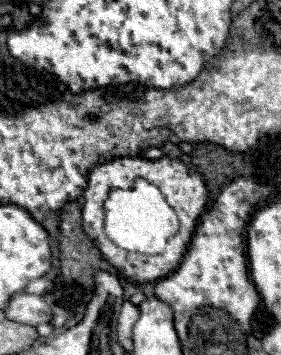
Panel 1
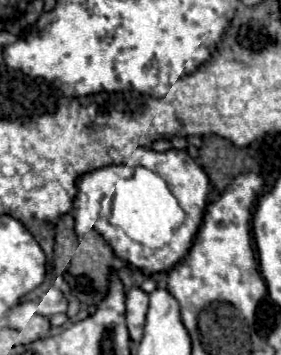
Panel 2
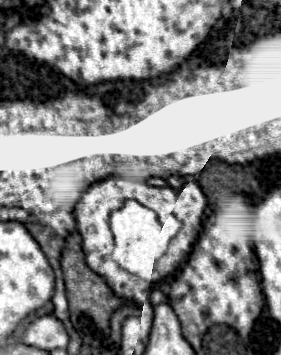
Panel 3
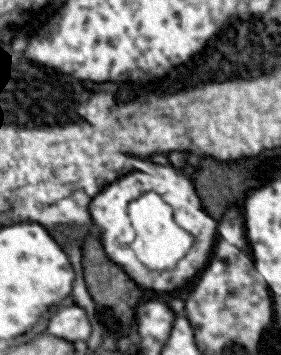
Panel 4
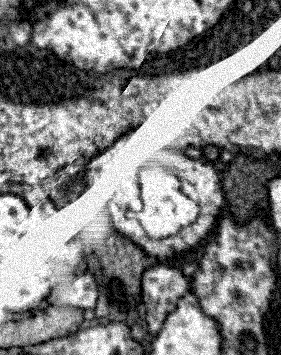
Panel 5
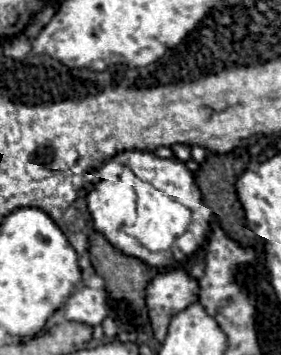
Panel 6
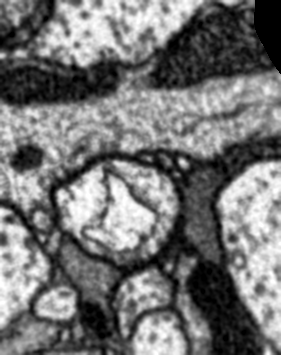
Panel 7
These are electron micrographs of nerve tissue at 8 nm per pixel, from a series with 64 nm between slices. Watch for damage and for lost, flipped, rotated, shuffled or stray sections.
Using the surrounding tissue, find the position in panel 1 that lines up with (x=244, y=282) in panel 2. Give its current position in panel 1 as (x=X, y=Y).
(x=238, y=291)

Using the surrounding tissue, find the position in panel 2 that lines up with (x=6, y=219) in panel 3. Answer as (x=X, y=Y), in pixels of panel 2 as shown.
(x=2, y=214)

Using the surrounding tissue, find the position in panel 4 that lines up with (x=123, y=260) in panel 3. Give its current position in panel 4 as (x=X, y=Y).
(x=140, y=249)

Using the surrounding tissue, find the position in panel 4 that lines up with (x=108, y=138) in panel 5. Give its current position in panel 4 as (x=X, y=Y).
(x=112, y=178)

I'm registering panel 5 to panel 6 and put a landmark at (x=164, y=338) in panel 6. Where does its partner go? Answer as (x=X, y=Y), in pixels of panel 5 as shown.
(x=160, y=328)

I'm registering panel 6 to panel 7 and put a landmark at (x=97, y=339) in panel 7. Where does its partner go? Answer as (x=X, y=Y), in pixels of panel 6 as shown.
(x=134, y=339)

